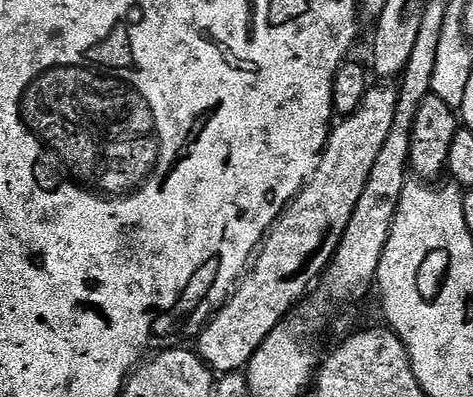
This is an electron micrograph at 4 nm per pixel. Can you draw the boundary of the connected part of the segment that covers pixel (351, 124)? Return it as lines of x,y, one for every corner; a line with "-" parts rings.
371,84
356,111
331,128
316,171
266,234
248,272
225,305
207,321
196,338
198,356
215,374
243,372
260,343
291,316
290,308
309,291
310,284
325,274
348,227
348,219
352,219
356,203
360,203
368,174
388,140
388,131
392,131
397,102
397,84

